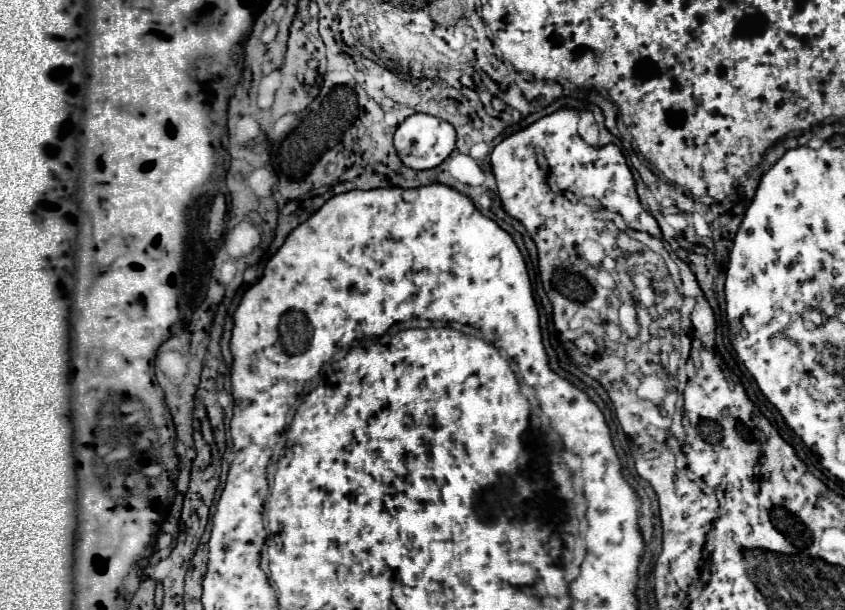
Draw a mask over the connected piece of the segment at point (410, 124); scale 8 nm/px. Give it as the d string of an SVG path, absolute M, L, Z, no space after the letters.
M430 114L408 116L394 134L394 148L398 152L398 158L402 160L404 166L412 170L428 170L442 164L452 154L454 144L456 144L456 130L452 128L452 124Z

